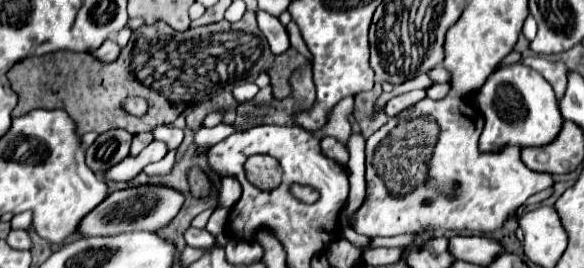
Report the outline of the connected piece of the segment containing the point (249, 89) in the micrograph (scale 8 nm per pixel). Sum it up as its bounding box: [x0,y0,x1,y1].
[233,83,259,103]

